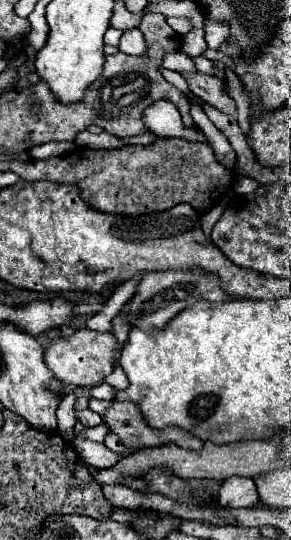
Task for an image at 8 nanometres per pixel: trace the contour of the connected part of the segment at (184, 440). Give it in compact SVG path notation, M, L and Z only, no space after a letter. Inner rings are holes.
M114 401L112 407L102 415L104 423L118 433L124 447L128 449L144 449L144 447L158 447L166 443L176 443L178 447L186 449L200 449L204 441L184 429L178 427L166 427L166 429L154 429L146 425L146 419L142 417L142 411L136 403Z

